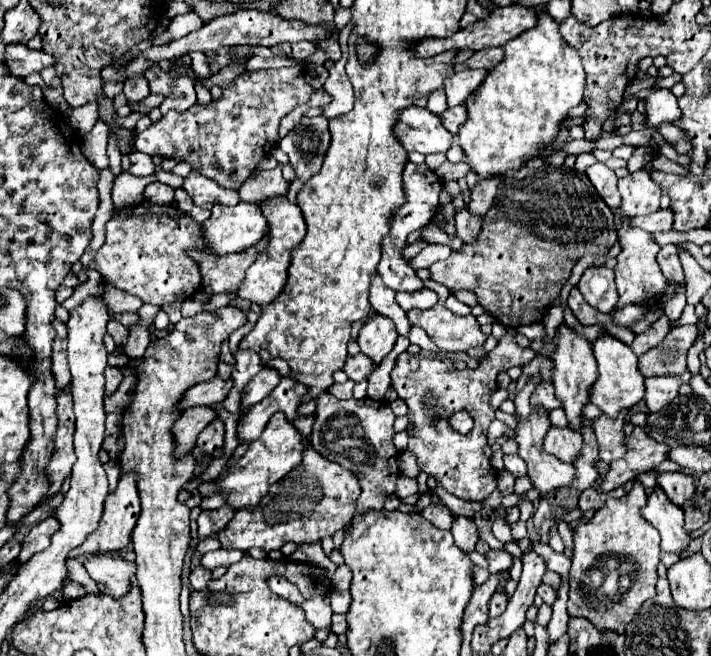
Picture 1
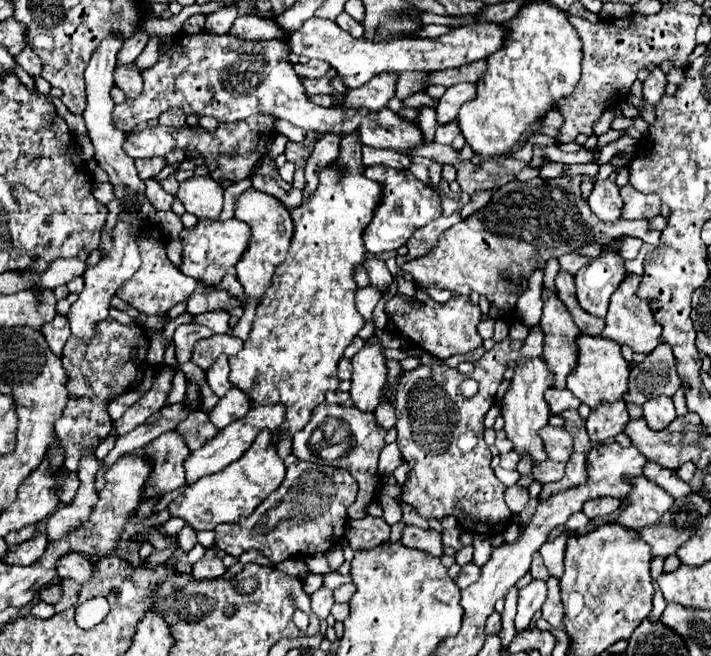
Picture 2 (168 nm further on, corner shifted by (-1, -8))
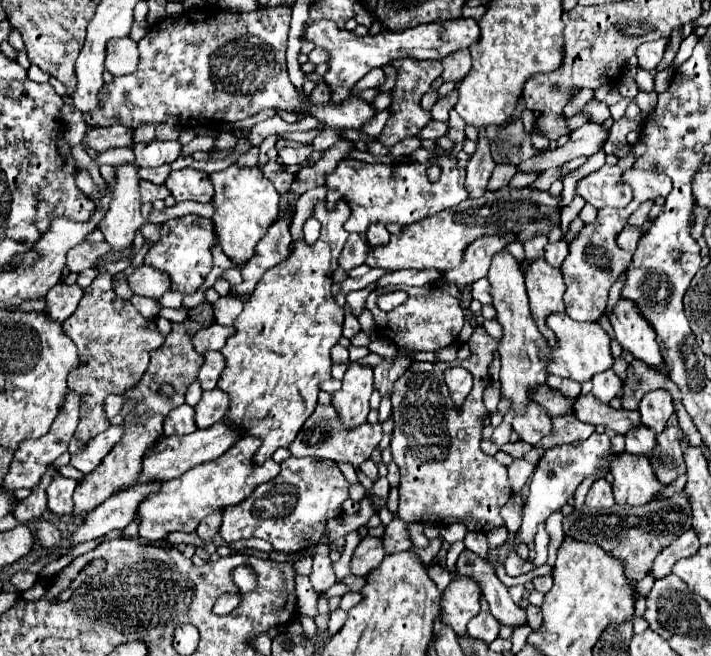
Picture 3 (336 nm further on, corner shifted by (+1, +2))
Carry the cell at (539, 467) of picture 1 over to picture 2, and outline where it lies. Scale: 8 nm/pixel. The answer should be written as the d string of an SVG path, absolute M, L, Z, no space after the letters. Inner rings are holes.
M519 358L515 360L515 368L513 368L513 378L511 384L503 396L503 408L501 408L501 416L505 418L505 432L507 438L513 442L515 452L519 454L531 454L535 462L543 462L547 460L545 452L543 452L543 442L537 436L537 430L547 426L551 410L547 408L547 402L543 400L543 394L553 388L553 376L551 370L547 368L545 360L539 358Z

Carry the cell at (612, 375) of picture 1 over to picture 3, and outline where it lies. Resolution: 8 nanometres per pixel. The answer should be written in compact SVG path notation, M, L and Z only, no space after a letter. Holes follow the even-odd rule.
M551 314L547 318L547 326L555 332L559 340L559 350L551 350L549 374L557 374L567 380L575 380L579 384L589 382L597 372L605 372L613 368L611 354L611 338L597 322L577 322L567 314Z

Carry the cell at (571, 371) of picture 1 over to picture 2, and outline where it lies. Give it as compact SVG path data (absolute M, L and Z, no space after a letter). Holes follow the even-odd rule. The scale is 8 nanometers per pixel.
M543 288L543 316L539 328L545 336L543 360L555 374L555 388L565 388L565 378L577 364L575 338L579 336L579 328L571 320L567 306L547 288Z

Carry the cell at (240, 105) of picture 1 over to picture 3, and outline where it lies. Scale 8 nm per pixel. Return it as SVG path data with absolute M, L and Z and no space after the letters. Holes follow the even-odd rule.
M113 124L105 128L89 128L87 146L91 146L95 152L103 152L109 148L121 148L121 146L133 146L133 134L135 130L123 124Z

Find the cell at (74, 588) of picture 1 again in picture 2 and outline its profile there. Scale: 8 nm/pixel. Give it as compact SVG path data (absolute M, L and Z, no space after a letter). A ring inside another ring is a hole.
M51 580L39 592L39 600L41 602L47 602L47 604L55 604L59 598L61 598L61 588L59 588L59 582L57 580Z

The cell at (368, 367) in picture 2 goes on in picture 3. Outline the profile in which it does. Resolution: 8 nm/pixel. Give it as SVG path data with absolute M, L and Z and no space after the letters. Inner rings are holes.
M351 362L347 366L343 386L333 394L333 406L345 420L345 426L359 426L369 414L369 396L373 392L373 368L367 364Z

